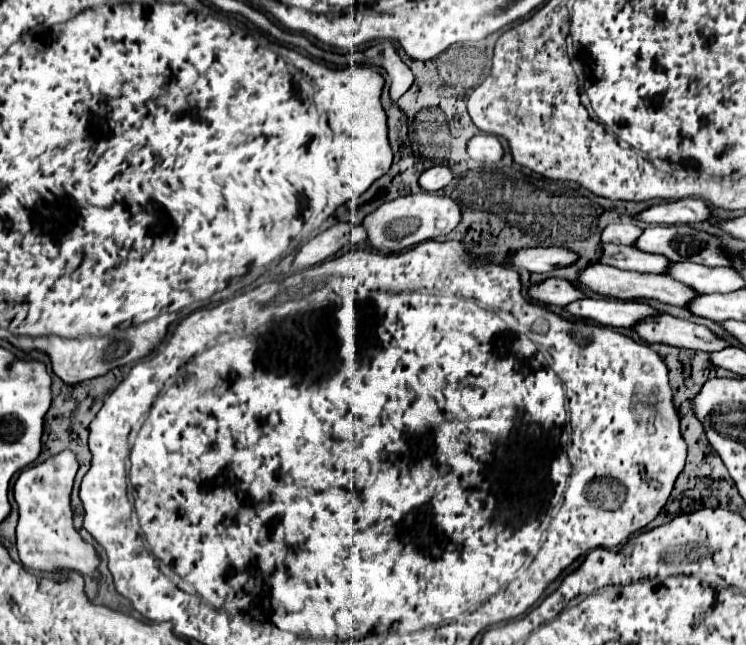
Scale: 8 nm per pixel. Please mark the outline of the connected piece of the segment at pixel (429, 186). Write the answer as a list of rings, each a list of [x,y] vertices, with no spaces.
[[[438,164],[438,166],[432,166],[428,168],[422,176],[420,176],[420,186],[422,190],[426,192],[438,192],[442,188],[446,188],[452,180],[452,170],[444,164]]]

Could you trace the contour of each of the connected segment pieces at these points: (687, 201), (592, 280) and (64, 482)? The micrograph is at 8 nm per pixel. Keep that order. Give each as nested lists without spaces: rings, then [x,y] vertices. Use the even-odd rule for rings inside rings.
[[[684,198],[674,202],[660,202],[650,206],[648,210],[634,216],[638,222],[646,224],[694,224],[704,222],[712,216],[712,208],[706,206],[704,200],[698,198]]]
[[[592,264],[588,268],[584,268],[578,276],[578,282],[602,296],[608,298],[618,298],[618,300],[638,300],[638,298],[654,298],[658,302],[664,304],[674,304],[674,306],[686,306],[686,302],[690,302],[690,298],[698,298],[696,290],[690,290],[686,286],[682,286],[682,282],[674,282],[674,278],[666,278],[666,276],[658,276],[658,274],[642,274],[642,272],[628,272],[628,270],[620,270],[614,266],[606,266],[606,264]]]
[[[64,450],[42,464],[28,466],[22,470],[22,474],[14,484],[14,498],[20,512],[16,528],[16,546],[20,562],[28,570],[38,570],[38,572],[70,570],[70,572],[80,572],[82,576],[90,576],[92,580],[98,582],[100,558],[96,554],[96,548],[80,538],[72,520],[70,492],[76,472],[78,472],[78,462],[70,450]]]

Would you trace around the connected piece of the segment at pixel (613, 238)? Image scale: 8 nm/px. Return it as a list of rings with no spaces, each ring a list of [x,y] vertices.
[[[610,224],[602,232],[602,242],[634,246],[634,242],[638,240],[638,234],[642,234],[642,228],[636,224]]]

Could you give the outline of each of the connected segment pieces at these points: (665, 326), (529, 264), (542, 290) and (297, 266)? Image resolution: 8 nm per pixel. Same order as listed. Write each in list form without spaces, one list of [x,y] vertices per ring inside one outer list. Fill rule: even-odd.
[[[662,314],[652,320],[642,320],[640,324],[634,326],[634,332],[648,344],[670,344],[670,346],[692,348],[710,354],[730,346],[728,340],[718,338],[706,326],[690,320],[674,318],[670,314]]]
[[[562,246],[522,248],[512,256],[512,264],[528,272],[550,272],[552,268],[572,266],[576,260],[578,260],[578,254]]]
[[[548,278],[540,286],[532,286],[528,292],[534,300],[542,300],[546,304],[554,304],[558,308],[568,306],[570,302],[586,298],[586,294],[572,282],[564,278]]]
[[[338,222],[332,228],[324,230],[316,238],[312,238],[308,244],[304,244],[294,260],[292,270],[304,270],[310,266],[316,266],[324,262],[326,258],[334,256],[338,250],[342,250],[346,244],[360,244],[366,240],[366,230],[360,226],[354,226],[350,222]]]

